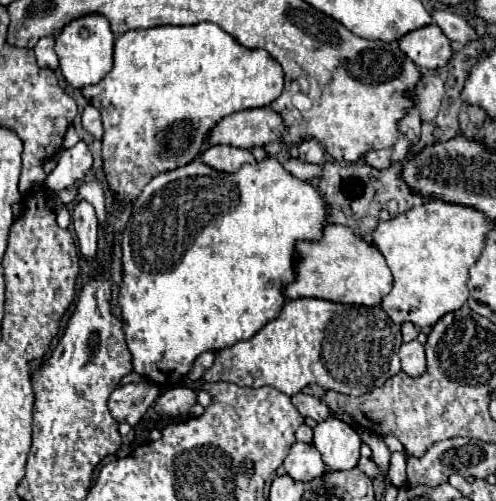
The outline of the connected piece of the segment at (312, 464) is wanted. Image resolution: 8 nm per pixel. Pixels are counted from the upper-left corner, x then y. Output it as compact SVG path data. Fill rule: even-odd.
M296 442L290 448L288 458L284 460L284 468L288 476L300 482L310 482L312 478L318 478L326 472L320 452L312 444L304 444L304 442Z

